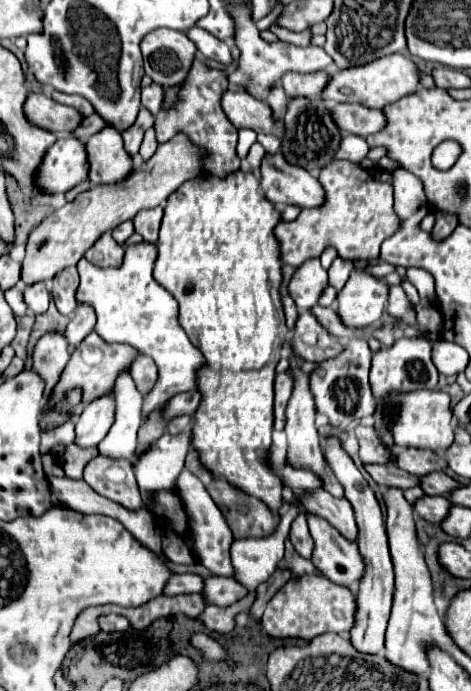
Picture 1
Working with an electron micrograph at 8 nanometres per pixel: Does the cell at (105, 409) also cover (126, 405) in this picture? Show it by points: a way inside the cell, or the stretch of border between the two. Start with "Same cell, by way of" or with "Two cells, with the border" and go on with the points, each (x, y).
Two cells, with the border (96, 447), (107, 436), (107, 433), (111, 430), (112, 424), (115, 423), (116, 399), (114, 396), (113, 389)

